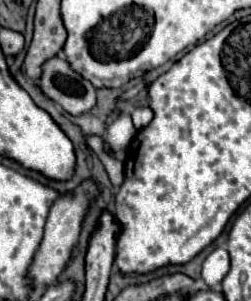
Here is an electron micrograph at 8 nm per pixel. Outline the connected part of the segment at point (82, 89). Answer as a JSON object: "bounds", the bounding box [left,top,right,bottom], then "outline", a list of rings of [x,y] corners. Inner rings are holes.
{"bounds":[39,56,95,116],"outline":[[[53,56],[41,66],[39,86],[47,98],[73,116],[85,114],[95,106],[93,84],[73,72],[69,62],[61,56]]]}

